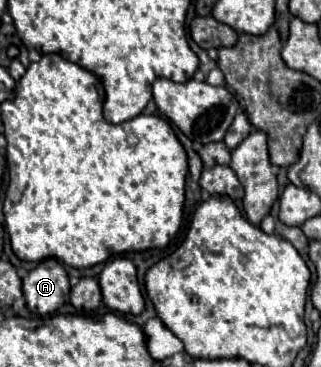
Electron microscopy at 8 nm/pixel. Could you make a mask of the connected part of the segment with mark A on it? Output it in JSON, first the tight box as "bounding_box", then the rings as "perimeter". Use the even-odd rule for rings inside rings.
{"bounding_box":[23,258,69,314],"perimeter":[[[47,258],[39,262],[23,278],[23,296],[27,308],[33,314],[53,314],[57,312],[69,296],[69,276],[65,268],[55,260]]]}

